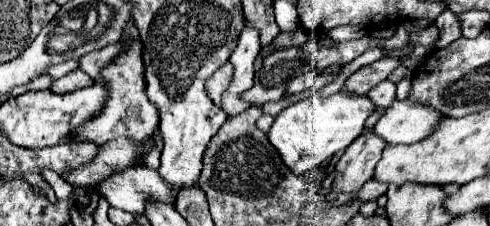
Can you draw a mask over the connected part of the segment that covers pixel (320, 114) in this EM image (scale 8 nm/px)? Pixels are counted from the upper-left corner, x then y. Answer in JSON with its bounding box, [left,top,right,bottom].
[267,92,375,174]

